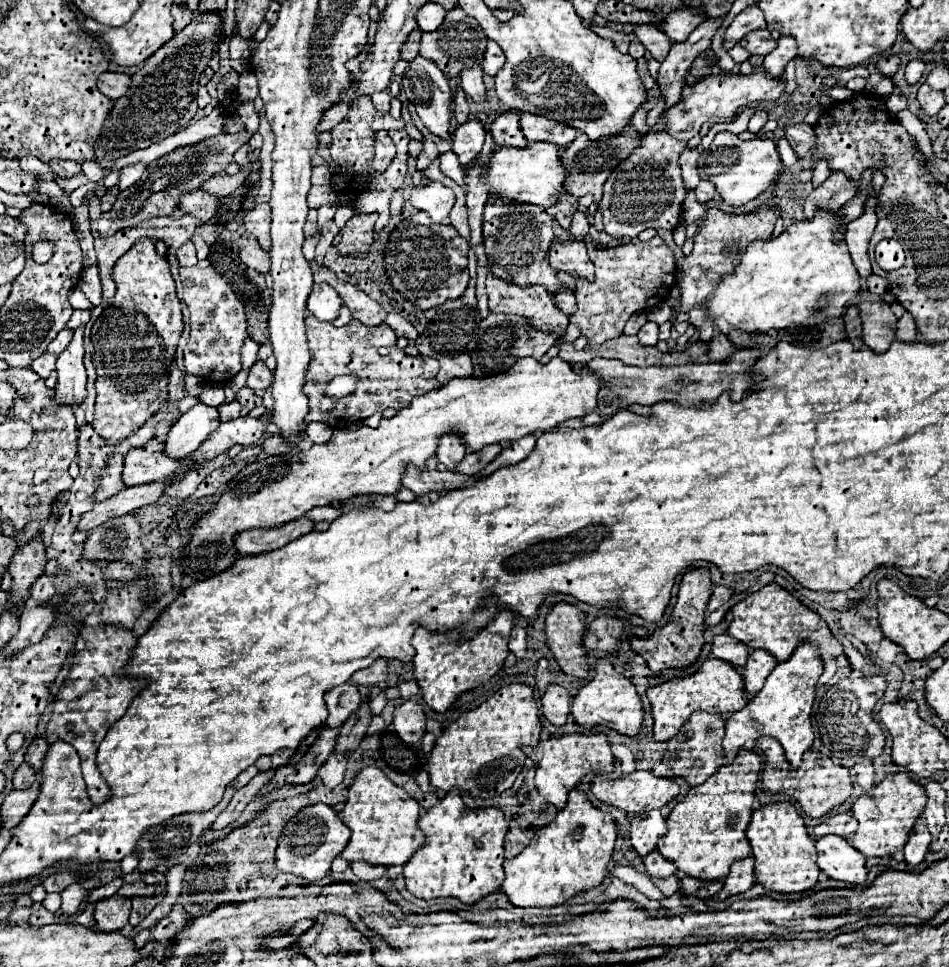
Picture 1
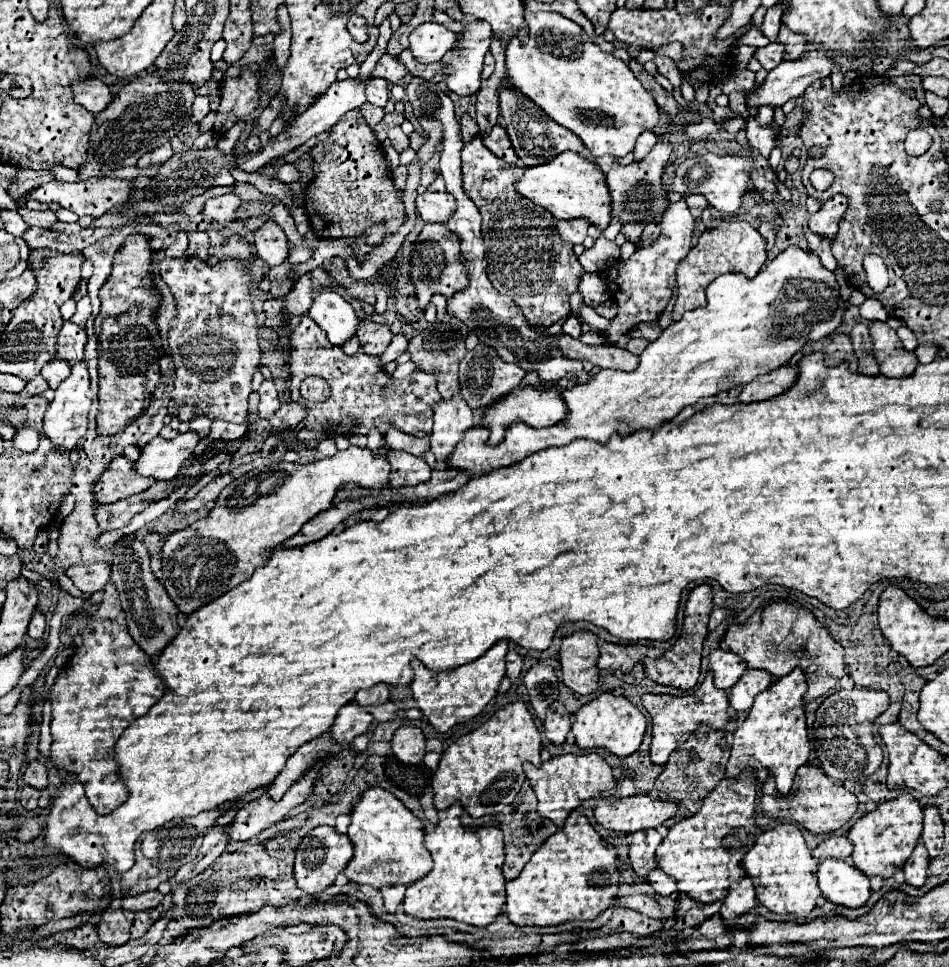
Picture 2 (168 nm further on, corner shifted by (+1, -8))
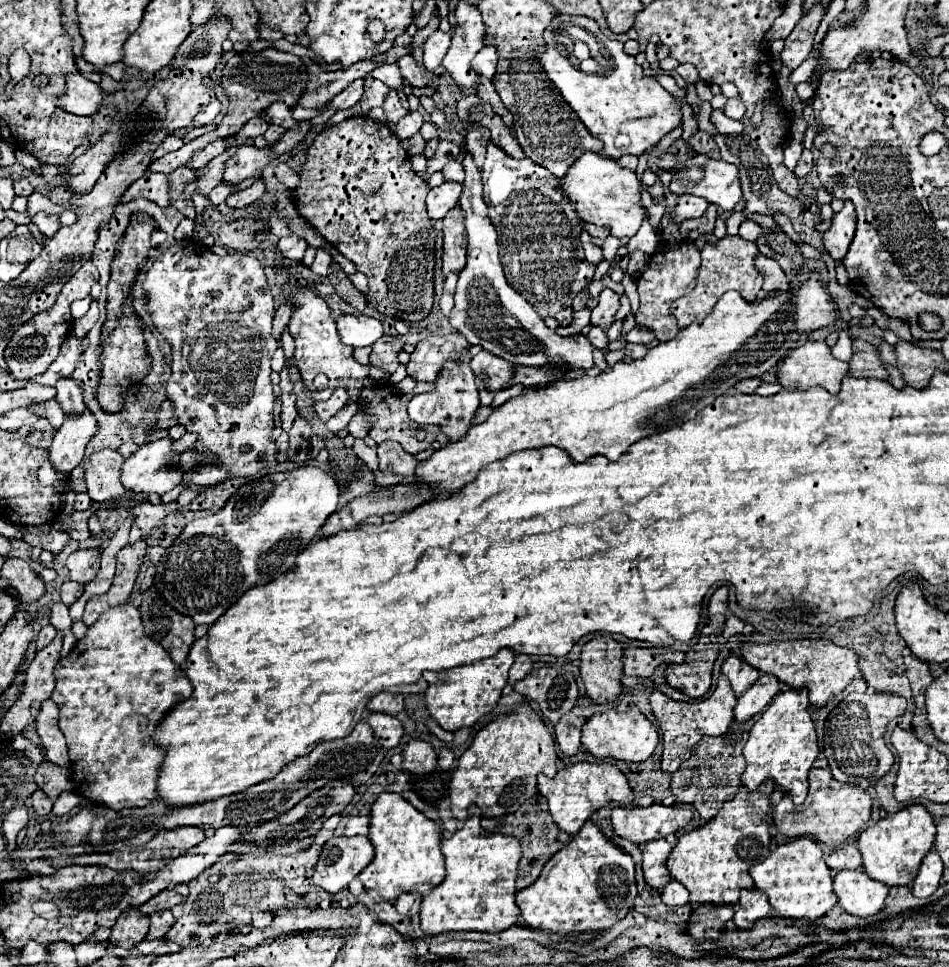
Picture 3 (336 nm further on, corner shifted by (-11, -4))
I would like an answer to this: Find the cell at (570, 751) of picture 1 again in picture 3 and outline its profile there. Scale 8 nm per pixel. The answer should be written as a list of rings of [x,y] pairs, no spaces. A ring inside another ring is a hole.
[[[575,762],[565,768],[561,768],[555,778],[547,778],[545,774],[537,776],[539,792],[547,798],[549,812],[553,816],[553,822],[565,830],[567,834],[577,834],[581,826],[587,822],[587,818],[609,804],[629,806],[633,802],[633,790],[629,788],[629,782],[621,770],[617,770],[611,762]]]

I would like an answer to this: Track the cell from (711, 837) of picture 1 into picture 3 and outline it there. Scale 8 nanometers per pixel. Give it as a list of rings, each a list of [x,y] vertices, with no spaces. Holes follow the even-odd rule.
[[[765,780],[757,790],[747,790],[747,786],[741,786],[739,792],[735,794],[733,800],[727,800],[723,808],[717,812],[717,816],[697,830],[691,830],[683,834],[675,848],[671,850],[667,858],[667,868],[675,880],[679,880],[691,894],[691,902],[701,902],[701,904],[735,904],[739,900],[741,888],[751,888],[753,878],[749,876],[751,864],[765,860],[769,856],[769,824],[767,824],[767,812],[769,812],[769,796],[773,792],[775,784],[771,780]]]

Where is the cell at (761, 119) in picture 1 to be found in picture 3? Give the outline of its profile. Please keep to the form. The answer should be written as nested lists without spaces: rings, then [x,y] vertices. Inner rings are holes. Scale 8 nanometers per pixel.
[[[713,110],[711,122],[715,124],[715,128],[717,128],[721,134],[741,134],[741,132],[745,130],[745,126],[741,124],[741,120],[729,118],[723,110]]]

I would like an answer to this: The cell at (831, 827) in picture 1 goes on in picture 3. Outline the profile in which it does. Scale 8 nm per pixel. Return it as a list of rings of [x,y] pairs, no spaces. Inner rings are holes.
[[[845,844],[843,848],[831,852],[827,856],[827,866],[835,872],[839,870],[855,870],[855,868],[861,868],[861,854],[859,854],[859,848],[857,844]]]

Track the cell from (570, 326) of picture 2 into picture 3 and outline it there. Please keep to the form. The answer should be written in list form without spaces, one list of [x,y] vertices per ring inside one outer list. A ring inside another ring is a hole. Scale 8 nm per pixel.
[[[591,326],[591,330],[589,330],[587,338],[589,338],[589,342],[591,342],[595,348],[599,348],[599,350],[607,348],[607,344],[609,344],[609,340],[607,340],[605,332],[603,332],[601,328],[597,328],[597,326]]]

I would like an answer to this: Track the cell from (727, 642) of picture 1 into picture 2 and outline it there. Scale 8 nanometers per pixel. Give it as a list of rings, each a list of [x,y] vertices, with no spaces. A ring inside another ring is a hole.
[[[717,648],[709,656],[709,670],[713,672],[713,682],[719,690],[729,690],[737,684],[737,680],[745,674],[747,664],[737,654]]]

